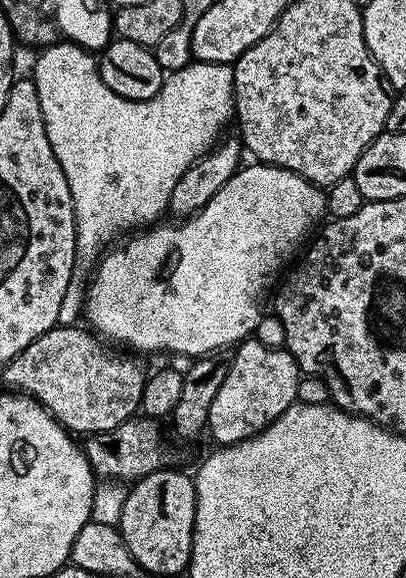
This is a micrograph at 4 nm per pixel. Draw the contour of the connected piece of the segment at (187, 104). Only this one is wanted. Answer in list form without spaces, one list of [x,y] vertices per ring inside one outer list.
[[[64,42],[44,47],[40,52],[43,53],[36,58],[33,73],[37,98],[41,98],[41,114],[45,118],[49,146],[53,146],[57,162],[61,162],[61,170],[65,170],[65,182],[69,182],[75,211],[75,269],[69,290],[65,290],[65,302],[61,302],[59,324],[75,326],[85,312],[89,273],[104,249],[114,241],[111,239],[122,237],[123,228],[139,230],[154,225],[157,216],[168,211],[173,186],[177,186],[181,174],[215,147],[223,124],[232,123],[235,69],[230,64],[192,62],[181,70],[166,73],[161,90],[153,98],[130,100],[113,94],[113,90],[105,86],[96,57],[88,49]]]

